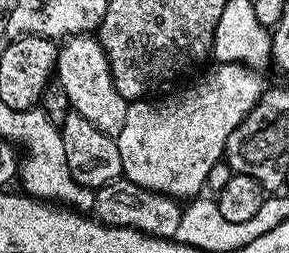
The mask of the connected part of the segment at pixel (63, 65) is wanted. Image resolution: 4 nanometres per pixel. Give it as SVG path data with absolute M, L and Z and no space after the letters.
M77 35L67 38L58 49L55 76L62 87L66 87L66 95L73 110L90 119L90 123L94 123L98 131L113 135L122 131L130 103L114 85L108 56L95 36Z

